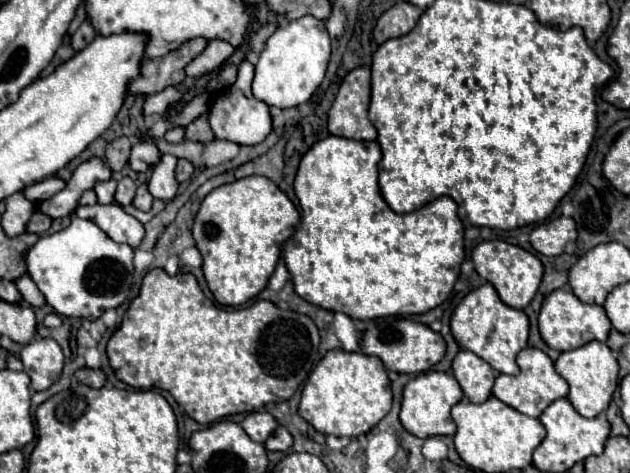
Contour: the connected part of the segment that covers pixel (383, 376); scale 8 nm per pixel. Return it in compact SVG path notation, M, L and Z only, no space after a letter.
M330 350L310 374L298 414L322 434L356 438L368 434L392 408L392 390L384 364L376 356Z

